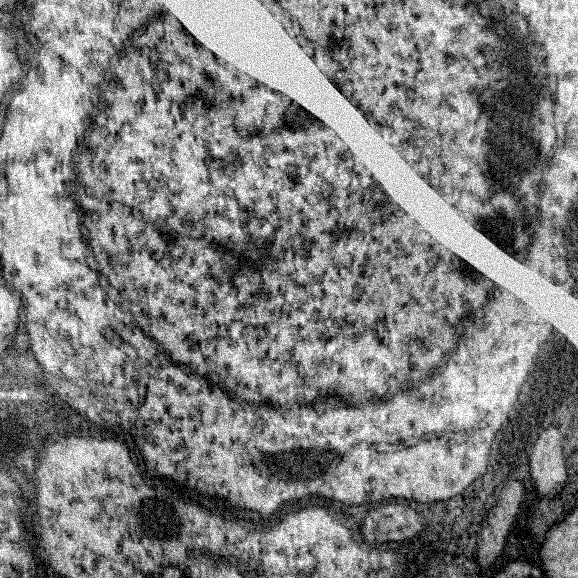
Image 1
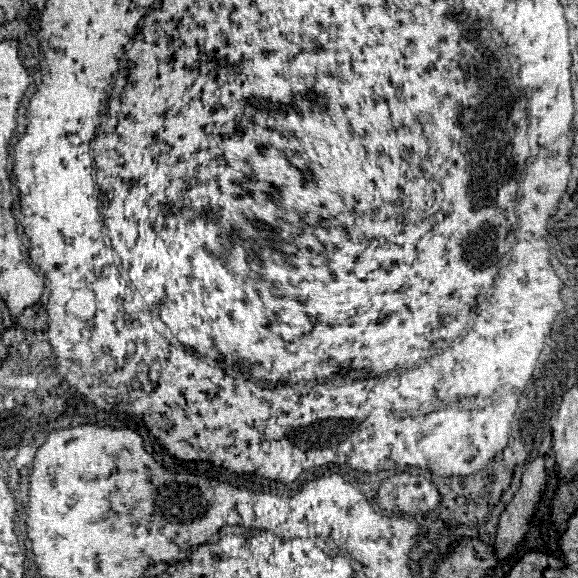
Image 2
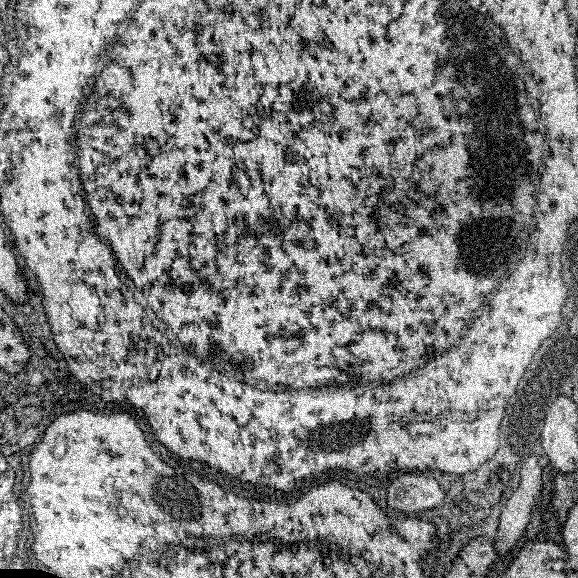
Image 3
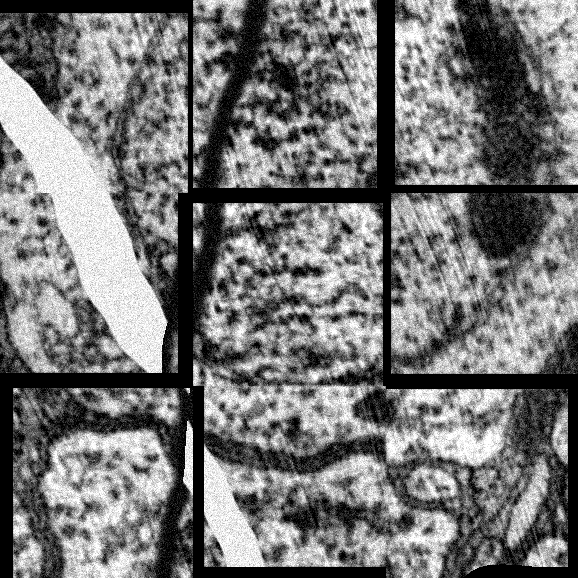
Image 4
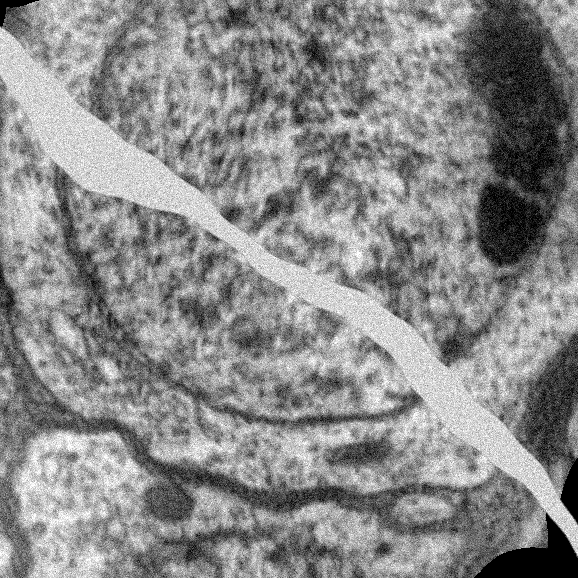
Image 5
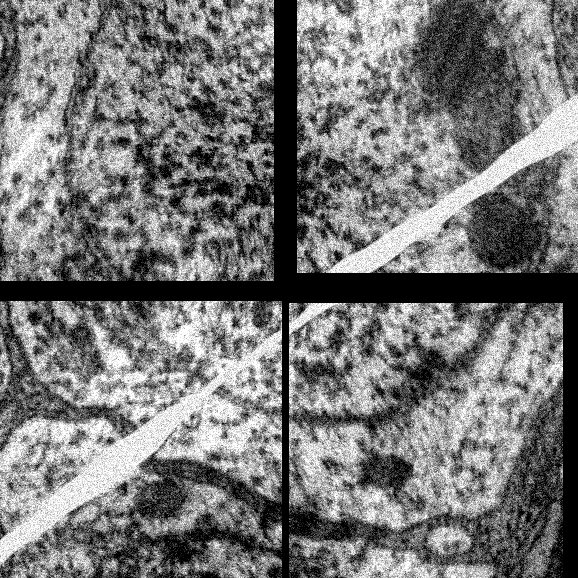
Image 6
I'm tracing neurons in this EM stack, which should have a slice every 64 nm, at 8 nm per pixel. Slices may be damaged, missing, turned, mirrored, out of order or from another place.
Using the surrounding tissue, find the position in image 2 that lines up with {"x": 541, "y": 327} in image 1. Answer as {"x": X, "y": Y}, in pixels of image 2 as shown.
{"x": 549, "y": 299}

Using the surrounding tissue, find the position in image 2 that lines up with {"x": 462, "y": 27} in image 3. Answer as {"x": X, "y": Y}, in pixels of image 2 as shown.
{"x": 466, "y": 30}

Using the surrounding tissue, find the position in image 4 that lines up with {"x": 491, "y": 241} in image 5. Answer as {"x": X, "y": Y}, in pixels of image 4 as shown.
{"x": 485, "y": 234}

